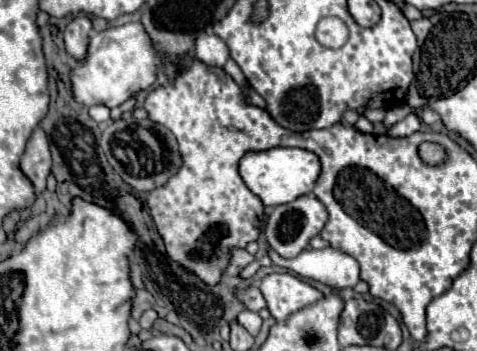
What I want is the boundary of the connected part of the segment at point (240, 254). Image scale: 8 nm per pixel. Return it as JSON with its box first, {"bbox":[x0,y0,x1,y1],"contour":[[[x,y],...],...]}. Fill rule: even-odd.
{"bbox":[227,249,253,275],"contour":[[[237,249],[237,253],[233,253],[233,257],[231,257],[231,263],[229,263],[227,273],[229,273],[229,275],[239,275],[241,269],[247,267],[249,263],[253,263],[253,255],[249,255],[249,253],[243,251],[243,249]]]}

